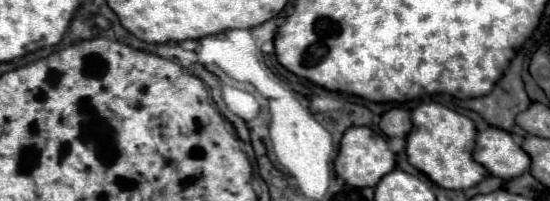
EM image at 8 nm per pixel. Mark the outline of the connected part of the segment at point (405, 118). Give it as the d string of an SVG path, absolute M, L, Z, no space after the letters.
M393 107L379 121L379 129L387 137L407 137L411 127L413 127L411 125L411 115L409 115L407 109L401 109L401 107Z

